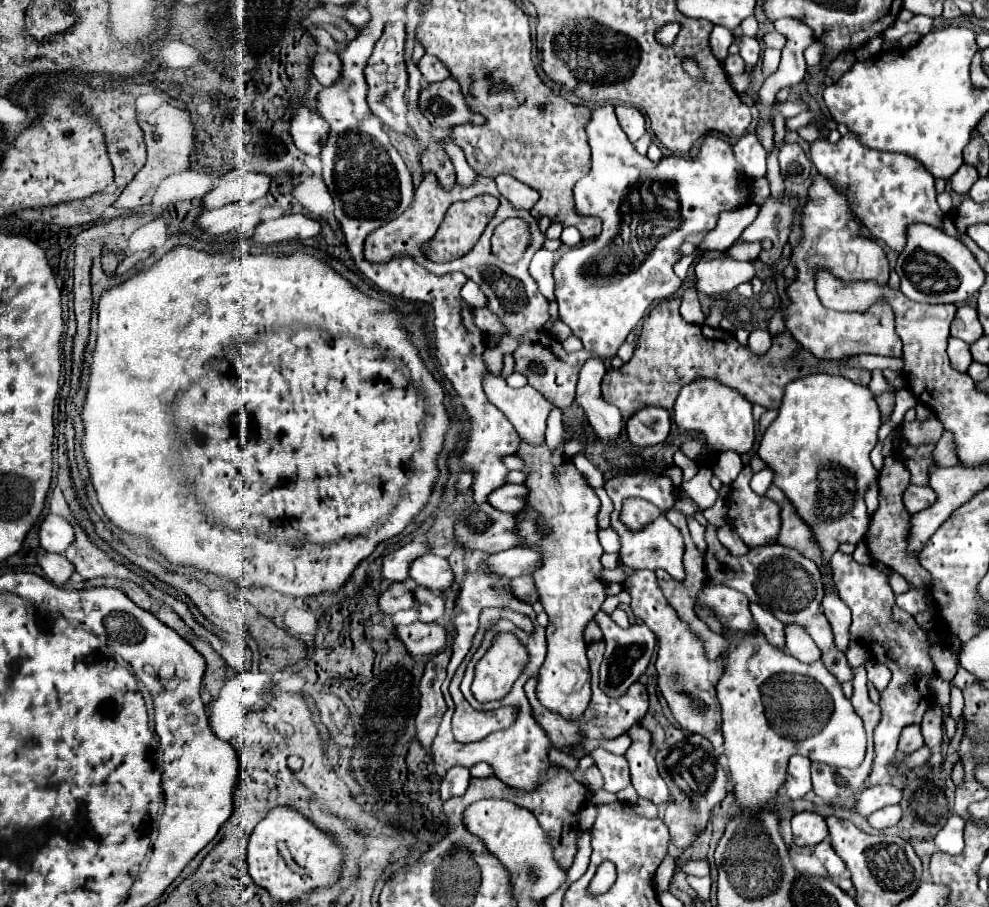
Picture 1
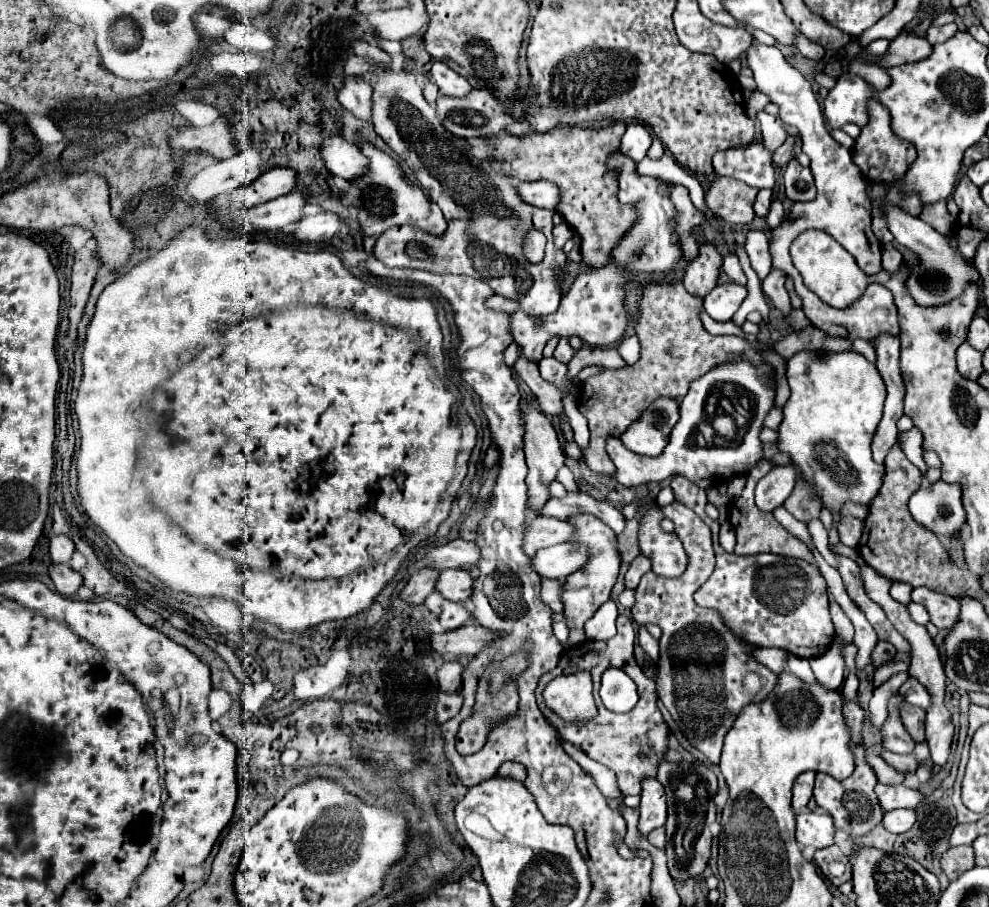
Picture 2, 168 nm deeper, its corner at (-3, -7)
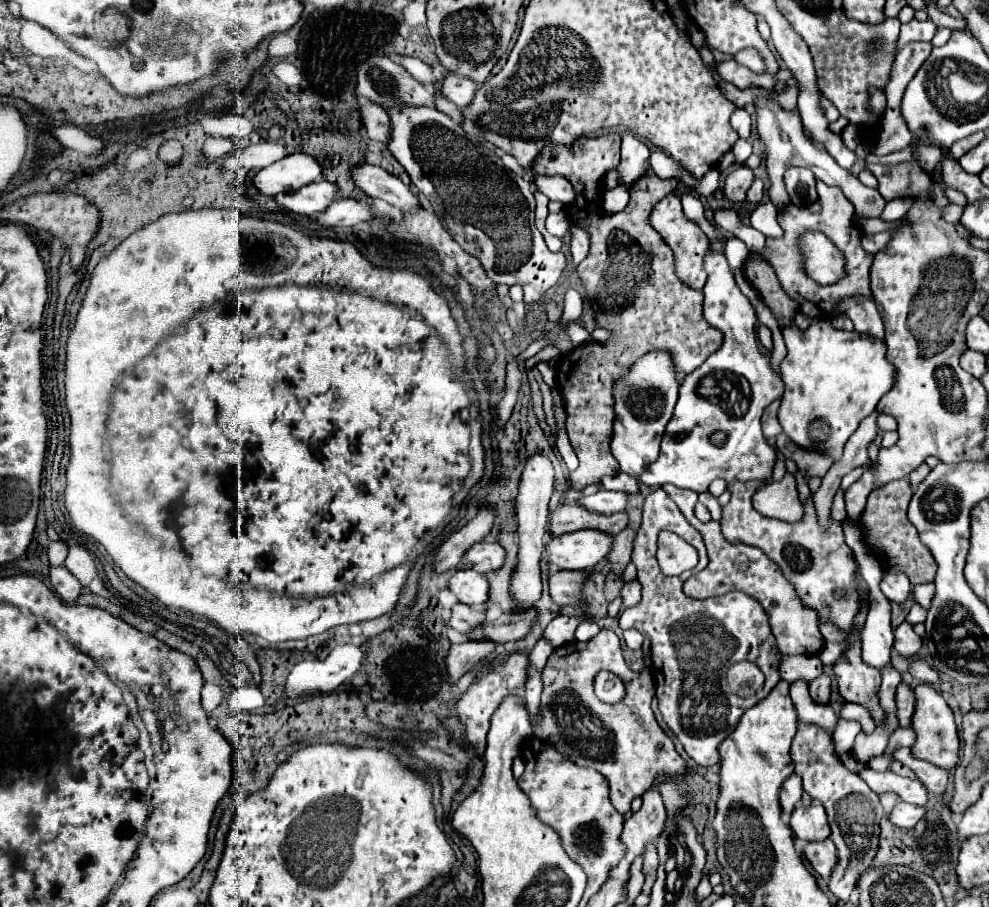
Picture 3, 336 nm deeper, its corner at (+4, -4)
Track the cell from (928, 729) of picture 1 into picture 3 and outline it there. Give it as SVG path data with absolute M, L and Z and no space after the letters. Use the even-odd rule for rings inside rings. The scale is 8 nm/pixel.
M918 684L914 688L914 694L916 694L916 710L912 718L912 728L916 732L916 744L912 746L914 758L932 762L946 770L954 768L960 758L958 758L958 730L950 706L932 684Z

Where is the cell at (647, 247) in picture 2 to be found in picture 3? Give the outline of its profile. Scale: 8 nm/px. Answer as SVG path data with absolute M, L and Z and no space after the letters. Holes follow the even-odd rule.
M618 186L618 188L606 190L602 194L601 207L606 213L620 212L627 206L629 197L629 190L626 186Z

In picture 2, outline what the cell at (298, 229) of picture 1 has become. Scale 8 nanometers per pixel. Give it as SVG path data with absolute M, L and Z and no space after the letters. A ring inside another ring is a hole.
M317 213L299 221L295 237L305 241L329 241L339 231L339 227L341 217L337 213Z

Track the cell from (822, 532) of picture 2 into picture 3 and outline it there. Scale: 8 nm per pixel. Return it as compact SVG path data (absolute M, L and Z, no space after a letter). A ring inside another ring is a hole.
M785 474L780 482L768 482L752 496L752 506L764 514L784 522L800 522L804 518L804 506L798 500L795 477Z

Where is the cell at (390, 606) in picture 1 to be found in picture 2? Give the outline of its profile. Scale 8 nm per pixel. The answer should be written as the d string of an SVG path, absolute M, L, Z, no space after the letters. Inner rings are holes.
M425 567L421 569L417 575L411 577L411 581L407 583L407 587L403 589L401 597L409 603L423 603L425 597L435 589L435 581L439 579L439 573L437 569L433 567Z

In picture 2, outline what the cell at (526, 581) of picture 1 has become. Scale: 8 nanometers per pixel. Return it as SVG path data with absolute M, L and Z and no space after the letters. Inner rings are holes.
M543 579L543 589L541 589L541 597L543 601L555 611L561 613L563 611L563 599L561 599L561 589L563 589L563 581L561 579Z

